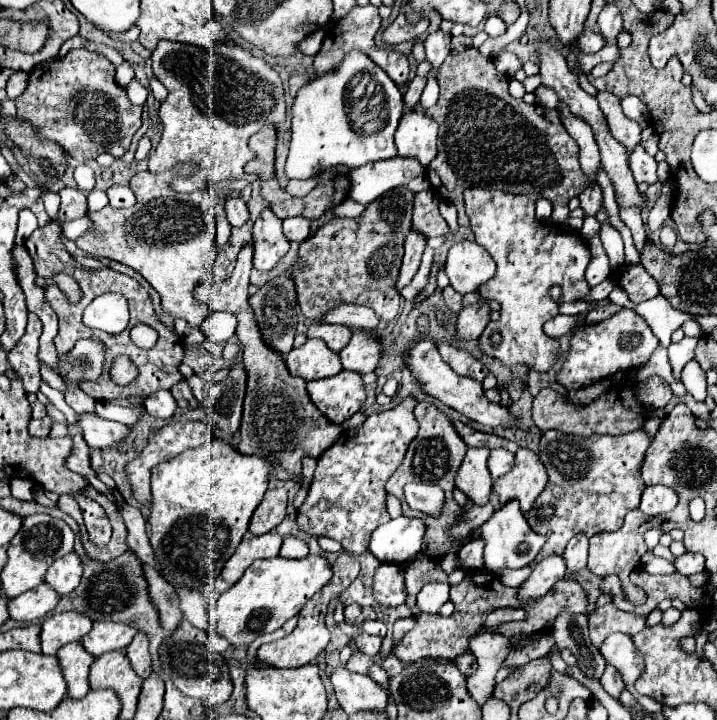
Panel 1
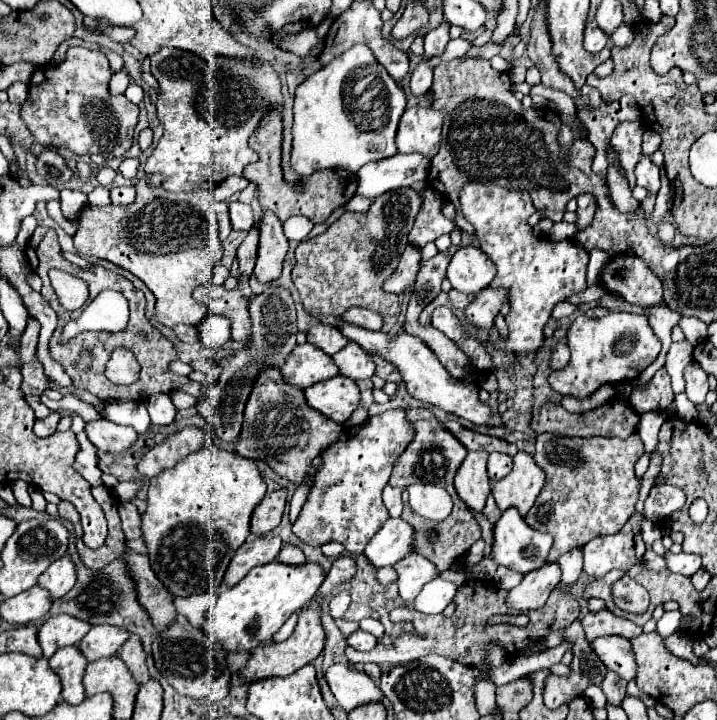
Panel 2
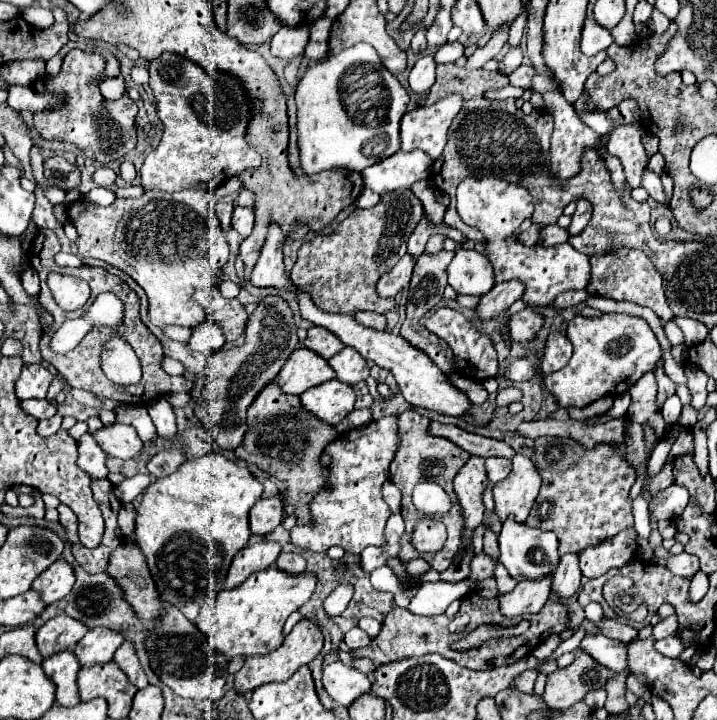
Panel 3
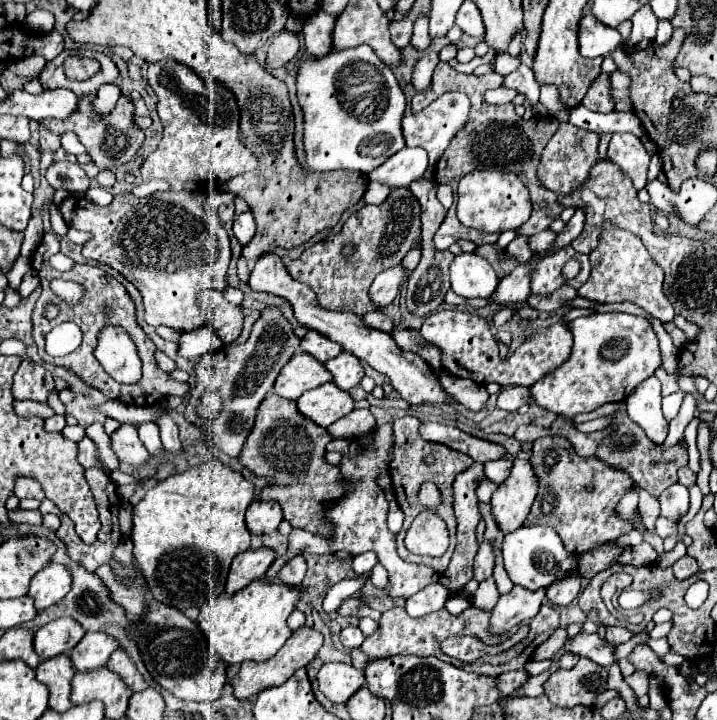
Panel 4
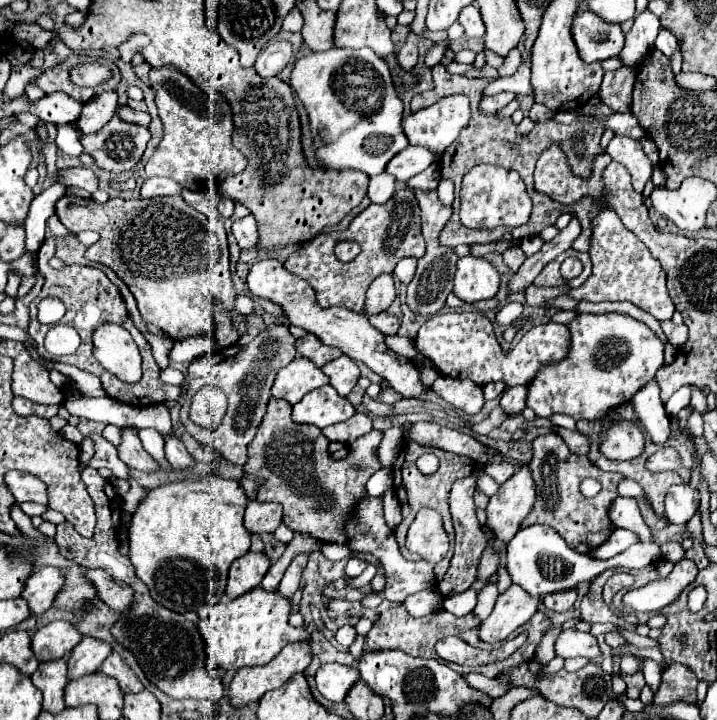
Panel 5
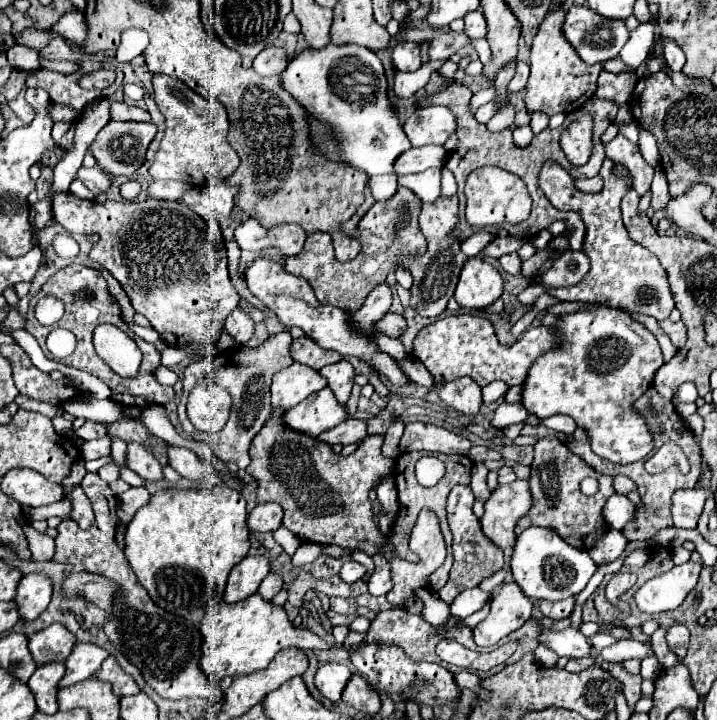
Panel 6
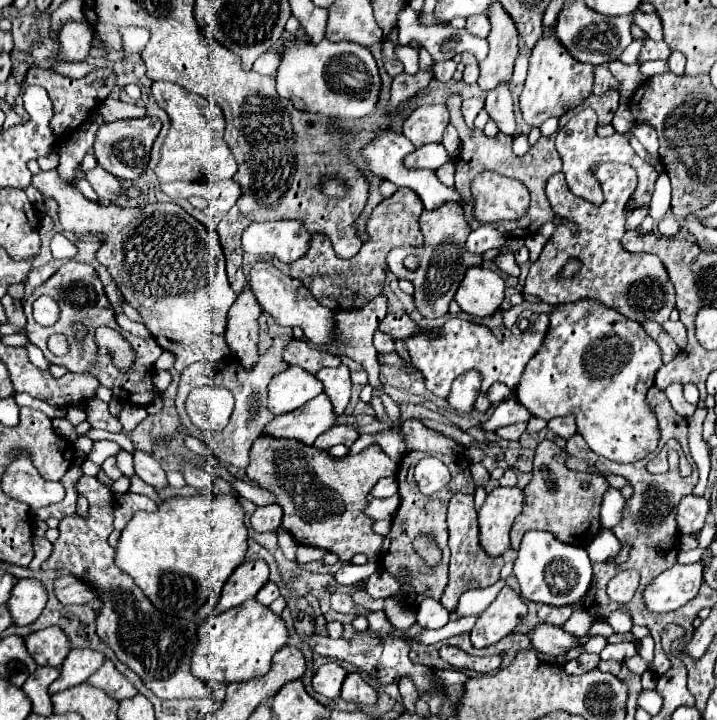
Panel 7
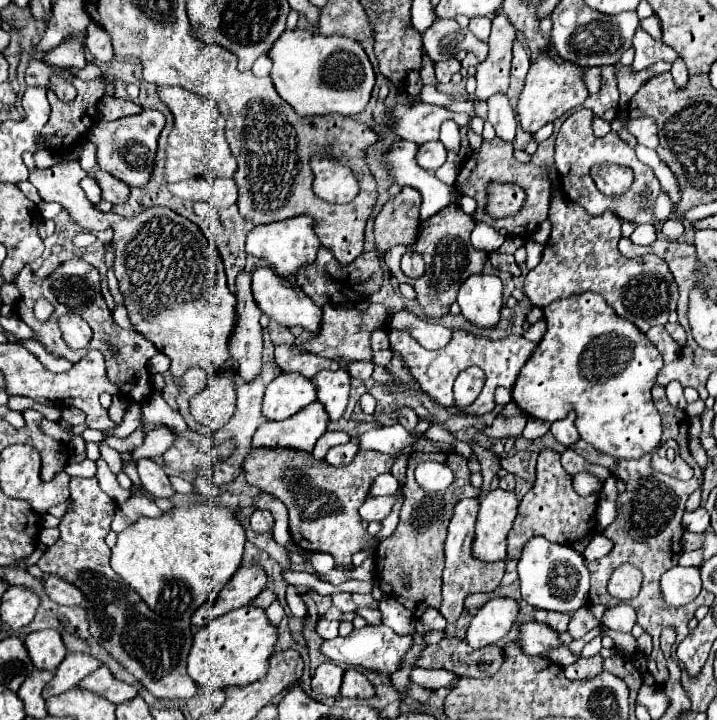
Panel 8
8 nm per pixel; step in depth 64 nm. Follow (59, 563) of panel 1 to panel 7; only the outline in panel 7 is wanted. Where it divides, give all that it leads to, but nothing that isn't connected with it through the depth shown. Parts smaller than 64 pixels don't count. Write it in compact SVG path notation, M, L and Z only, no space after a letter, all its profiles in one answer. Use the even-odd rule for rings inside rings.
M36 578L18 580L16 586L12 588L12 596L8 600L8 608L12 612L14 624L16 626L32 624L44 610L46 600L48 600L48 594L40 580L36 580Z

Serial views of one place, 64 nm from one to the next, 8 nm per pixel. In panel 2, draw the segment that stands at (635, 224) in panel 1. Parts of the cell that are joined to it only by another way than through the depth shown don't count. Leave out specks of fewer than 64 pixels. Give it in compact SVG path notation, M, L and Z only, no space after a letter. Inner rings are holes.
M608 166L607 183L617 209L622 213L636 212L640 202L633 198L627 179L618 172L616 166Z

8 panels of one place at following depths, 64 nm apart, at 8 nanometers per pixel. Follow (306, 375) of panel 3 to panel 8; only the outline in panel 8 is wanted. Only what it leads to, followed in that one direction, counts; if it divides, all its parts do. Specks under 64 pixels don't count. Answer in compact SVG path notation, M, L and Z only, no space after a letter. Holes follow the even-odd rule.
M282 372L276 376L264 394L264 416L268 420L284 420L308 406L312 400L316 400L316 384L298 374L298 372Z

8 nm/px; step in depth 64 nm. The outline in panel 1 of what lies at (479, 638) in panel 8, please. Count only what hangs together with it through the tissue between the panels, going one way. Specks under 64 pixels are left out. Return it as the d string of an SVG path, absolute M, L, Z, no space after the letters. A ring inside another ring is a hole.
M552 554L548 558L544 558L542 562L538 562L530 574L530 578L520 586L520 600L530 600L530 598L538 598L542 594L548 592L548 588L552 588L552 584L556 580L562 580L566 576L566 564L564 564L564 556L562 554Z

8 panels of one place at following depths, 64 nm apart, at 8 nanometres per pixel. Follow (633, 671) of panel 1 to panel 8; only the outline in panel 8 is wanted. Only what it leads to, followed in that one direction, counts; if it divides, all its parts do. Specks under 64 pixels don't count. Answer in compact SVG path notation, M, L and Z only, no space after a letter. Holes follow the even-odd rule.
M542 622L524 624L520 632L520 642L522 642L522 650L530 656L546 656L552 648L564 644L560 640L560 632L556 632L554 628Z

